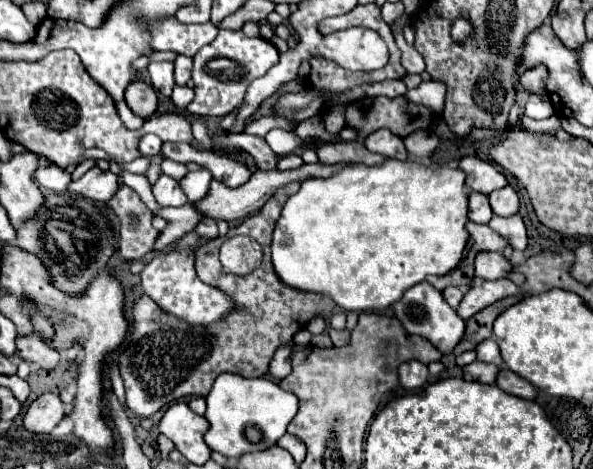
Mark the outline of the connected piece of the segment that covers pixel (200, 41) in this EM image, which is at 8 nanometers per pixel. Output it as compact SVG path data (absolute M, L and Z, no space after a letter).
M165 17L157 23L151 23L151 49L155 51L173 51L187 57L195 57L195 53L211 43L217 37L219 29L213 23L203 25L183 25L177 17Z

